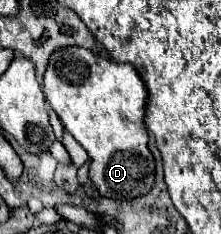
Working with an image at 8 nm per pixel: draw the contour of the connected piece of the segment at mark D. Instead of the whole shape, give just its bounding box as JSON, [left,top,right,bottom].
[43,47,155,199]

